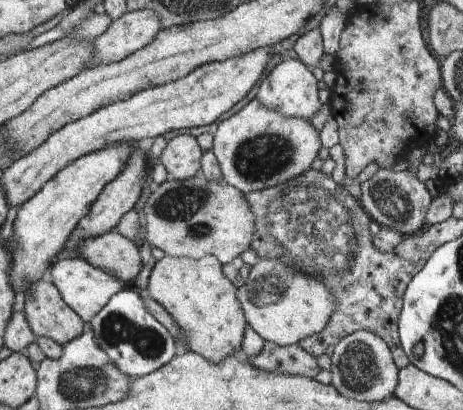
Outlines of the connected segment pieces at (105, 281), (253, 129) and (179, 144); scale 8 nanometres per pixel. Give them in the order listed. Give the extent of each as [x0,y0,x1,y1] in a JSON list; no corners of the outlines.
[[51,255,124,324],[212,98,320,195],[159,134,202,180]]

